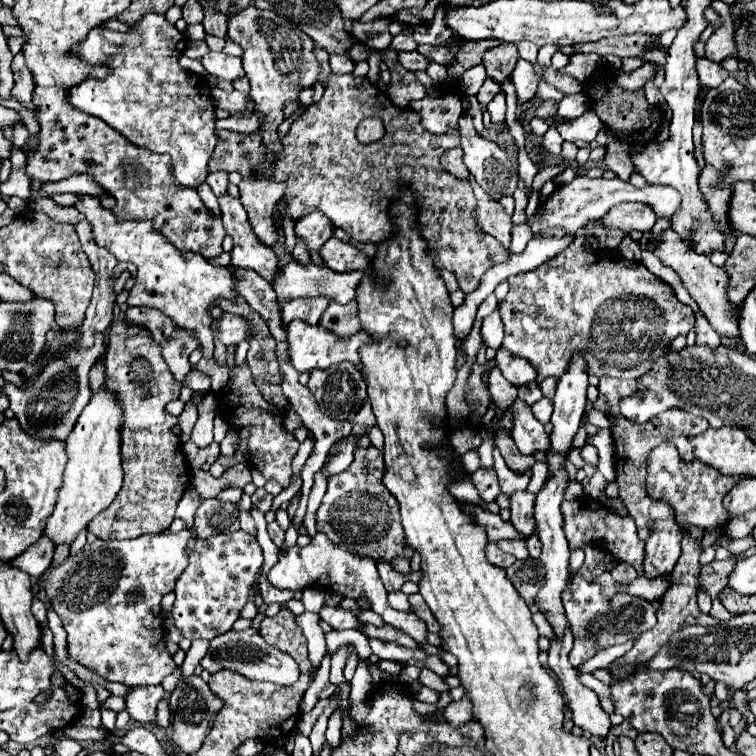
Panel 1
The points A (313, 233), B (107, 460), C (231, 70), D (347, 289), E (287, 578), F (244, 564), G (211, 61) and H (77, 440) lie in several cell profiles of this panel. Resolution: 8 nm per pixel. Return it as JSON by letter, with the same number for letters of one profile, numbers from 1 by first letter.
{"A":1,"B":2,"C":3,"D":4,"E":5,"F":6,"G":3,"H":2}

